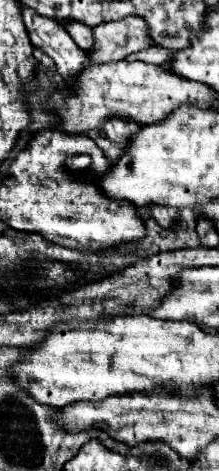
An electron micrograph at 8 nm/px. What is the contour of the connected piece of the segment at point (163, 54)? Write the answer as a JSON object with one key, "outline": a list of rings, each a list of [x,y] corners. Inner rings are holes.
{"outline":[[[150,46],[150,48],[146,48],[146,50],[134,52],[134,54],[128,56],[126,60],[128,60],[128,62],[130,62],[130,60],[132,60],[132,62],[138,60],[138,62],[146,62],[146,64],[156,64],[156,66],[168,68],[168,66],[170,66],[170,54],[172,54],[172,50],[168,50],[168,48]]]}

